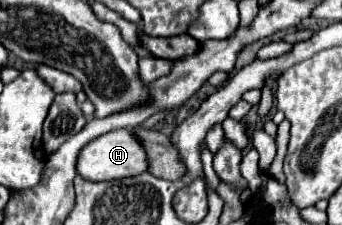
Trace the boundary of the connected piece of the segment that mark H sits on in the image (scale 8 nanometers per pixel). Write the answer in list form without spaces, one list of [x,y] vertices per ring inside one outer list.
[[[116,129],[90,141],[80,151],[78,161],[76,161],[76,171],[82,179],[88,179],[88,181],[108,181],[108,179],[122,179],[122,177],[138,175],[146,171],[146,153],[142,145],[138,145],[138,139],[132,135],[130,129]]]

